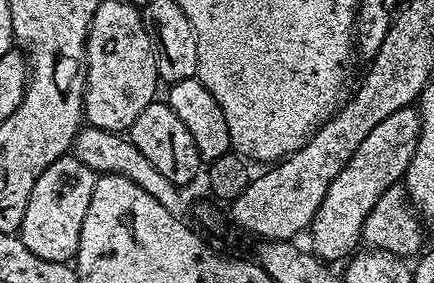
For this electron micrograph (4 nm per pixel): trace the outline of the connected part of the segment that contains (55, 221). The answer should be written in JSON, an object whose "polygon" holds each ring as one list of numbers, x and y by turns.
{"polygon":[[73,153,62,155,32,185,32,197,28,197,28,209,24,209,24,221,20,237,32,253,44,257,44,261,70,263,78,254,80,229,84,229,84,213,88,213,88,201,92,201,92,189,96,172,88,169]]}

